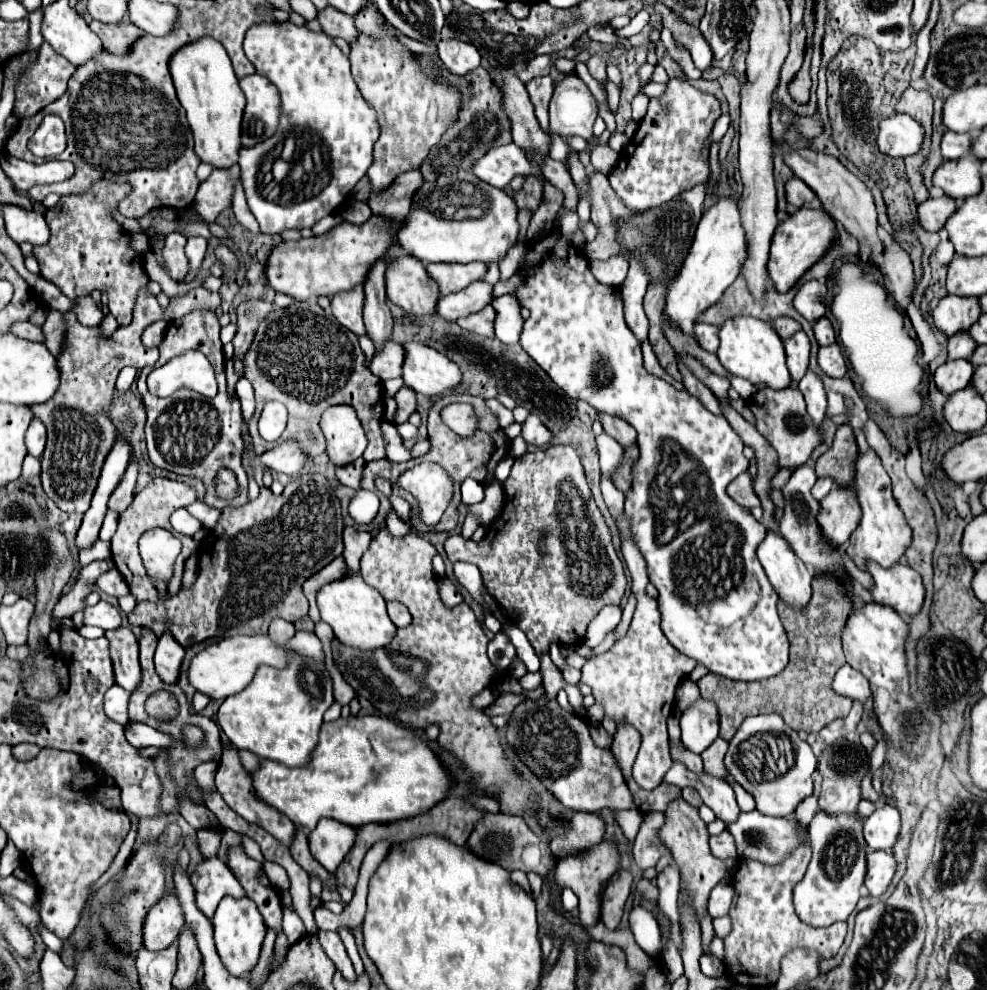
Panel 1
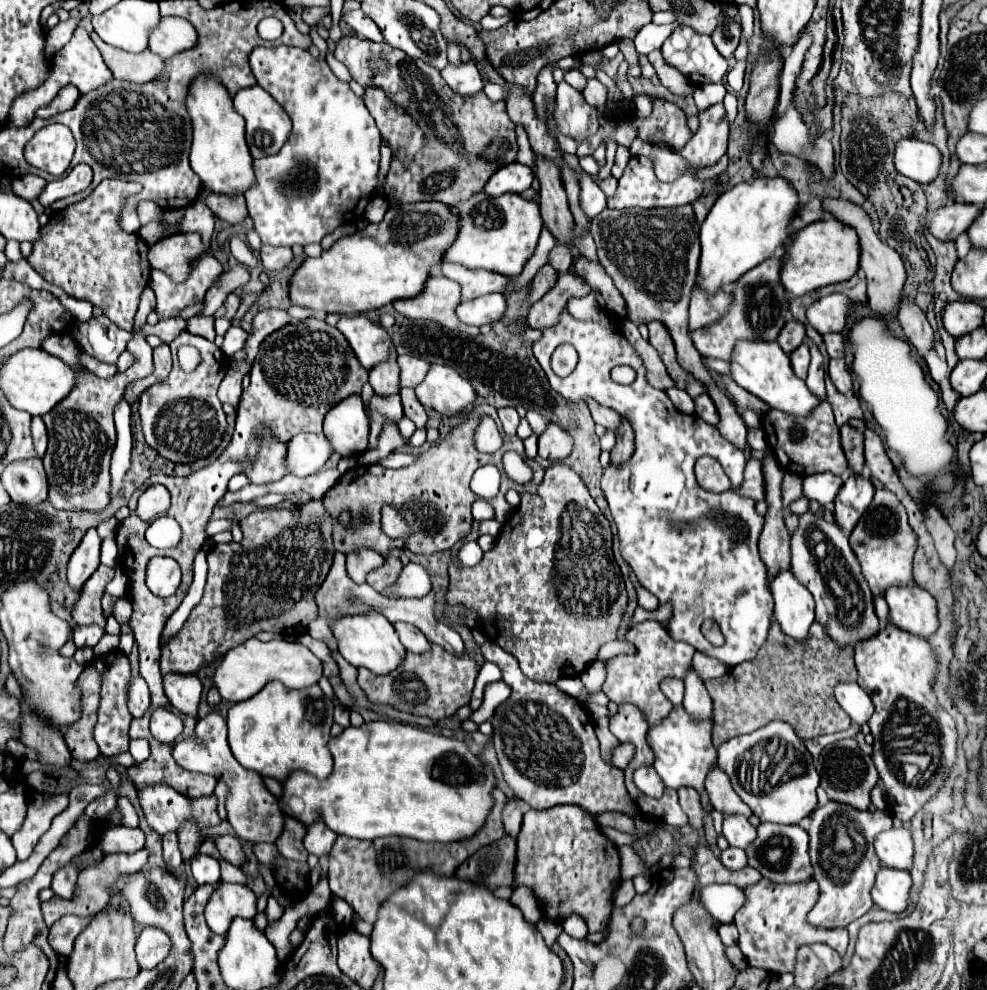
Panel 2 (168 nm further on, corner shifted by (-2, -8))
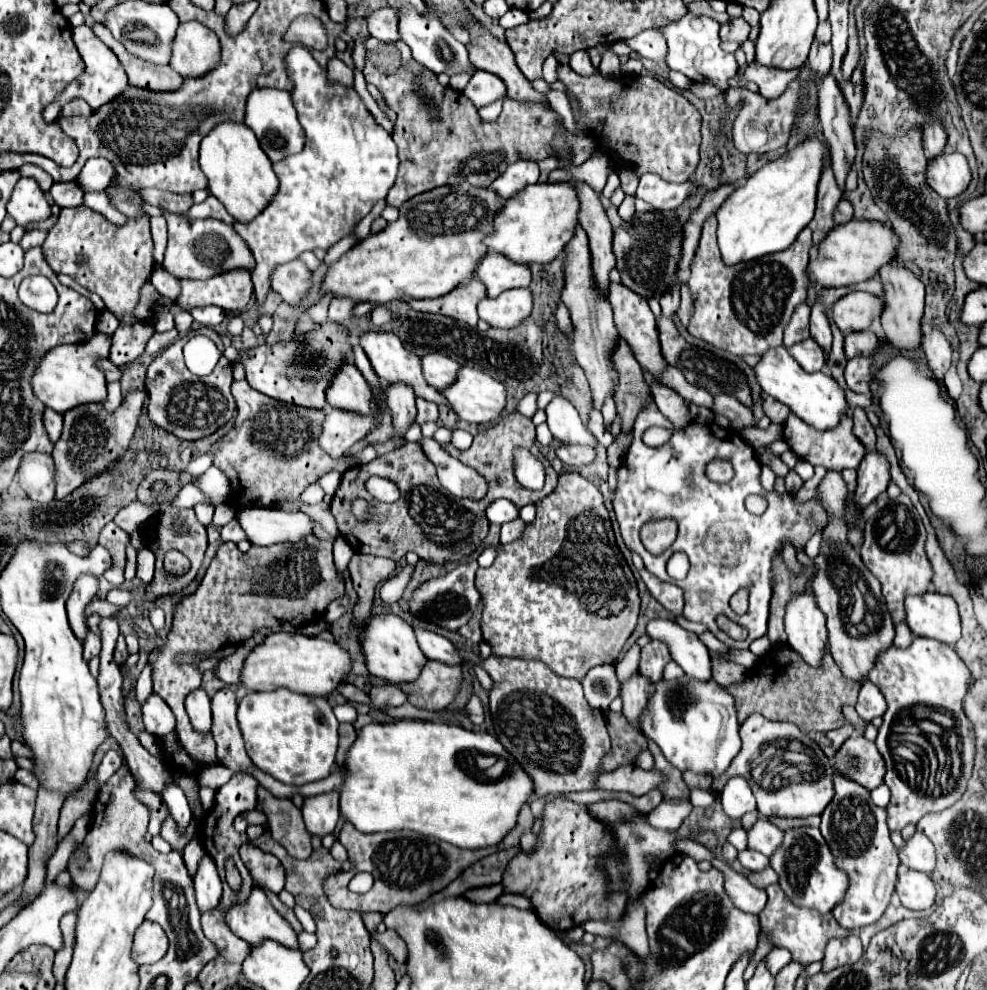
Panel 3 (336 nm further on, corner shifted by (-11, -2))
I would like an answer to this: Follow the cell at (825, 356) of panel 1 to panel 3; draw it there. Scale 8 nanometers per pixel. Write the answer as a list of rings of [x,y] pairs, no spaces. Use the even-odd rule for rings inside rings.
[[[853,357],[853,359],[847,361],[845,381],[847,381],[851,391],[869,393],[869,381],[871,381],[869,365],[871,365],[869,357]]]

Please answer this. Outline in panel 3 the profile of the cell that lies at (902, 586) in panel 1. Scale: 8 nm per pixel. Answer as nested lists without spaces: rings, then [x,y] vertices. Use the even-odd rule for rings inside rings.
[[[927,591],[923,595],[907,595],[905,623],[913,635],[929,637],[955,645],[961,637],[961,623],[957,603],[949,595]]]

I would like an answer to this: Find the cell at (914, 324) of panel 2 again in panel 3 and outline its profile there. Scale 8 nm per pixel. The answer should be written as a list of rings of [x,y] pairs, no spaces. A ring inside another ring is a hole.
[[[935,327],[923,331],[921,349],[925,351],[925,357],[929,361],[929,369],[937,377],[937,381],[943,379],[945,371],[951,367],[951,345],[947,343],[947,337],[937,331]]]

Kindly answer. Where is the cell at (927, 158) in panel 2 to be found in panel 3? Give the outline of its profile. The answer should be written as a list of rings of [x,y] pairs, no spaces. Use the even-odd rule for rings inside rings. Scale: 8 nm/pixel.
[[[941,153],[927,163],[927,183],[943,197],[951,199],[963,193],[971,181],[971,171],[965,155]]]

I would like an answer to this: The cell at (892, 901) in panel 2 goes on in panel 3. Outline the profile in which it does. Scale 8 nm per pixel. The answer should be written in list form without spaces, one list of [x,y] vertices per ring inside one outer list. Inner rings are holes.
[[[901,871],[895,883],[895,893],[901,897],[901,903],[913,911],[925,911],[935,903],[935,885],[927,873],[919,871]]]

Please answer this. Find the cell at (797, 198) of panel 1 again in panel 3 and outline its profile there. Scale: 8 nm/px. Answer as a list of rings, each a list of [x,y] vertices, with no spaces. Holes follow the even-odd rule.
[[[841,199],[841,201],[839,201],[839,205],[837,205],[837,209],[835,209],[833,219],[835,219],[835,223],[837,223],[837,225],[851,221],[851,219],[853,219],[853,207],[851,207],[851,203],[849,203],[849,201],[845,201],[845,199]]]

